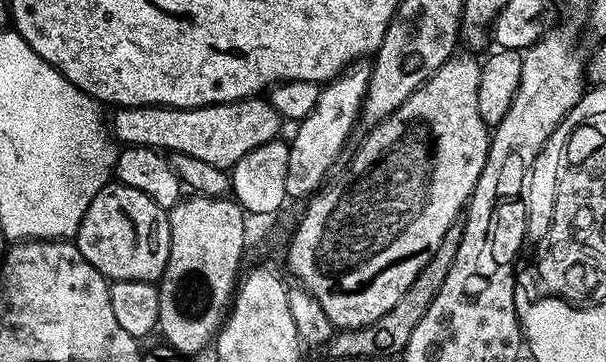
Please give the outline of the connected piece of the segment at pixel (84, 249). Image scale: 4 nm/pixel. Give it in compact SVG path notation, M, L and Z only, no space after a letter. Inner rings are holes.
M110 181L91 200L75 235L79 252L107 280L143 280L160 283L167 268L171 232L169 216L151 196L139 192L139 188Z

